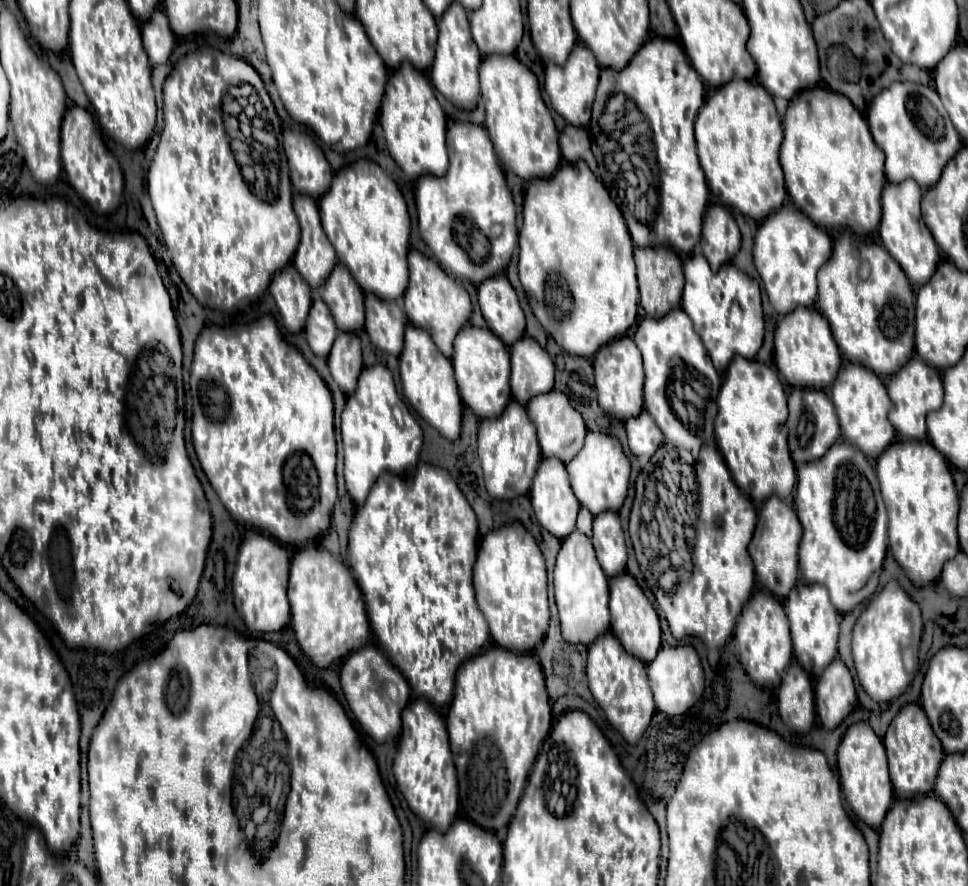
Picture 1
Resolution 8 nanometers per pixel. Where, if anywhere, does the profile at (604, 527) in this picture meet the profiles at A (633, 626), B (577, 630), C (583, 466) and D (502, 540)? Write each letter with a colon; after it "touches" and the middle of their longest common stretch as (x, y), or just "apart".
A: touches (617, 575)
B: touches (597, 559)
C: touches (605, 512)
D: apart

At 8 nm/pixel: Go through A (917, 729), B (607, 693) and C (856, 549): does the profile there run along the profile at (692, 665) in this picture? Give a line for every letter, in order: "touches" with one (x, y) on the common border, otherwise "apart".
A: apart
B: touches (650, 687)
C: apart

